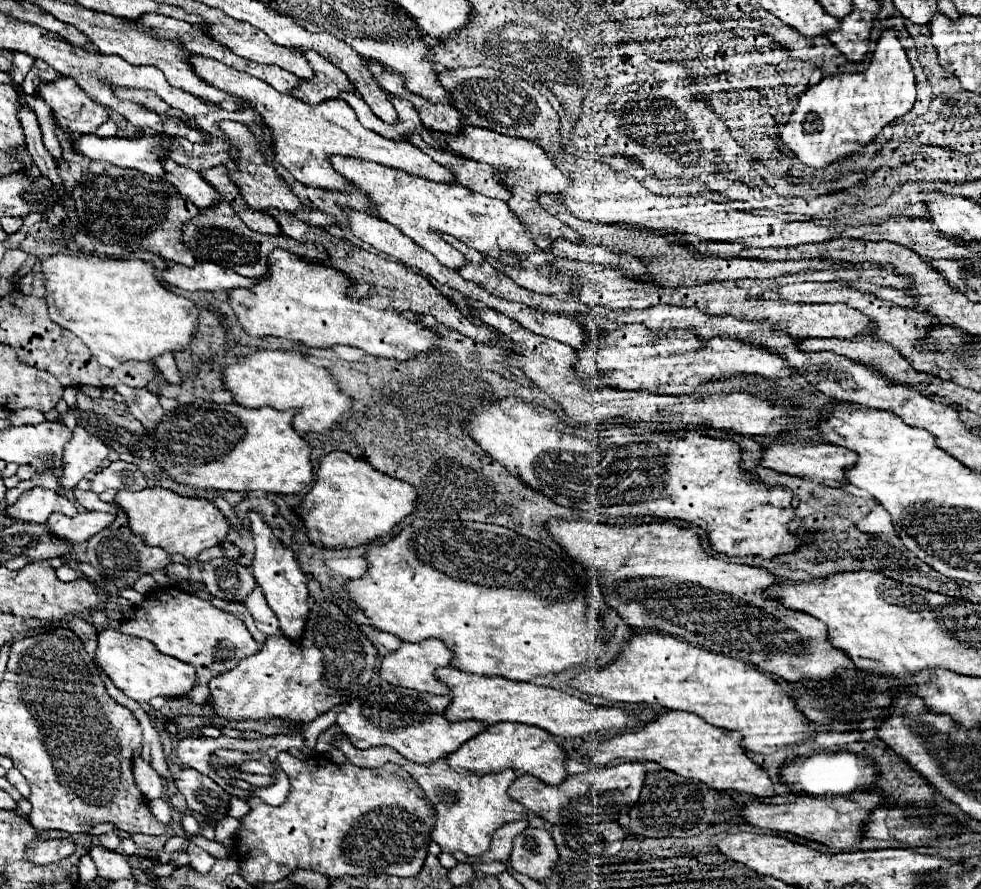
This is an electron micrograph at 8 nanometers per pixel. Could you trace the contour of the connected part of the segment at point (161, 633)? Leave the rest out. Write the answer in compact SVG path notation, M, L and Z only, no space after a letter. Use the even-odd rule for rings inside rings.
M177 586L155 588L151 594L147 594L143 604L135 606L131 616L121 622L119 630L123 634L153 642L161 654L193 664L197 670L197 684L189 692L189 700L195 706L203 706L205 700L209 700L207 684L213 676L233 670L243 658L259 652L259 644L253 640L241 620L195 594L187 594L183 590L179 592Z

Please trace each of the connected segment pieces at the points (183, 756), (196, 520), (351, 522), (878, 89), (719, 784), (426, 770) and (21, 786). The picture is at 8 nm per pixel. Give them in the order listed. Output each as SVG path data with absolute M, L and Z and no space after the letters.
M279 734L279 736L269 736L263 740L251 740L251 742L235 740L227 736L221 736L217 740L197 736L197 738L181 740L177 748L177 756L181 764L189 768L197 768L201 774L209 776L231 796L237 796L241 800L257 796L271 806L279 806L281 802L285 802L289 794L289 778L281 770L277 762L277 754L295 744L303 746L303 734Z
M145 488L141 492L121 490L115 494L115 504L127 514L131 532L141 536L147 546L159 546L167 554L183 554L187 560L195 560L201 550L217 546L229 532L227 518L213 502L185 498L165 488Z
M329 452L321 458L319 470L315 474L313 488L305 494L301 502L301 518L307 530L307 538L315 546L323 548L353 548L367 544L377 536L387 536L395 524L415 510L415 490L407 482L397 482L377 470L373 470L363 458L353 458L347 452Z
M885 30L877 42L871 64L861 74L827 76L817 86L799 96L791 120L781 126L781 140L801 164L821 170L853 154L863 154L863 146L915 104L915 78L905 50L893 30Z
M669 710L659 714L641 730L617 734L607 740L587 736L583 750L585 756L589 756L589 760L599 766L605 766L617 758L629 762L651 760L683 778L701 780L713 790L737 790L753 796L773 796L769 772L751 762L745 750L741 750L741 736L737 732L711 726L693 712Z
M335 736L333 738L333 748L341 750L347 760L359 768L381 768L383 764L391 762L407 770L423 788L425 796L429 798L431 806L435 808L435 828L433 828L433 842L441 846L443 852L463 852L467 856L481 856L489 850L491 836L493 832L507 824L515 822L527 816L527 810L523 806L517 806L517 802L509 802L509 784L517 778L513 770L503 770L497 774L459 774L449 768L445 760L433 760L429 764L415 764L409 762L405 756L397 754L397 750L389 750L383 746L367 748L367 750L357 750L349 744L345 736Z
M11 768L11 770L7 770L7 774L5 774L5 778L21 792L21 796L23 798L29 798L29 784L27 784L27 780L25 780L25 776L17 770L17 768Z

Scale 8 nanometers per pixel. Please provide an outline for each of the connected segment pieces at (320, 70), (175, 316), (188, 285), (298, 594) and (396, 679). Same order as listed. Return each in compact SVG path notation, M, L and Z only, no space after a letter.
M295 48L295 50L299 50L305 58L309 58L307 62L315 76L309 80L301 80L299 86L289 92L291 96L307 104L319 104L327 98L337 98L341 90L353 90L353 86L349 84L349 78L345 78L345 74L337 70L337 66L333 66L331 62L325 62L321 54L307 48Z
M53 254L41 262L41 272L45 274L45 302L49 308L49 318L81 338L101 362L101 366L117 368L127 360L155 360L163 352L185 350L193 338L197 326L195 304L183 296L165 290L157 282L151 262Z
M167 262L167 268L163 272L163 280L171 286L177 286L181 290L233 290L233 288L245 288L251 286L253 280L239 276L237 272L229 268L221 268L213 262L197 262L195 266L187 268L181 264Z
M249 512L249 520L251 520L251 532L255 538L255 562L253 562L253 576L257 580L257 584L263 590L263 596L269 604L269 608L275 612L277 620L279 620L279 628L281 632L293 640L293 642L301 642L303 632L305 632L305 624L307 624L307 614L309 614L309 590L307 590L307 576L301 572L291 548L281 546L281 542L277 542L273 538L273 532L269 530L269 526L263 522L263 518L259 518L259 514Z
M421 640L417 644L401 644L399 650L387 654L381 664L379 664L379 674L381 680L393 684L393 686L403 686L403 688L413 688L419 692L427 692L427 694L449 694L449 688L439 682L437 678L433 678L433 670L447 666L451 662L451 650L447 650L447 646L441 640Z

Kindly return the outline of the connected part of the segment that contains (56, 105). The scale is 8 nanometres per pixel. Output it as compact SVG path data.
M71 78L41 84L37 96L51 108L55 124L67 134L93 134L109 120L103 106L95 104Z

